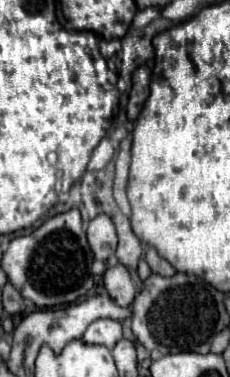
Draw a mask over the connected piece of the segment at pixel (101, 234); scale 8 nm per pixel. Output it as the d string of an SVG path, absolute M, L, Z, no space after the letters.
M97 215L95 219L91 219L87 227L87 239L89 239L95 259L109 261L117 249L117 233L115 233L115 225L111 217Z

